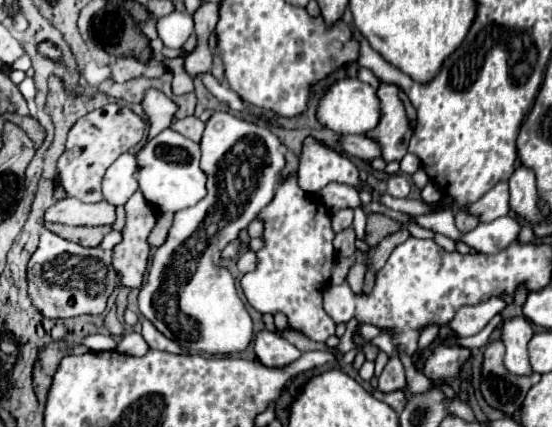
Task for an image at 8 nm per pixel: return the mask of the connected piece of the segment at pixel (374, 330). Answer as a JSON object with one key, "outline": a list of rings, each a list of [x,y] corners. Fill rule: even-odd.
{"outline":[[[365,323],[365,325],[361,325],[359,327],[359,331],[361,331],[361,335],[367,339],[367,341],[371,341],[373,337],[377,337],[377,335],[381,335],[381,333],[393,333],[391,329],[379,329],[379,327],[375,327],[375,325],[371,325],[371,323]]]}

